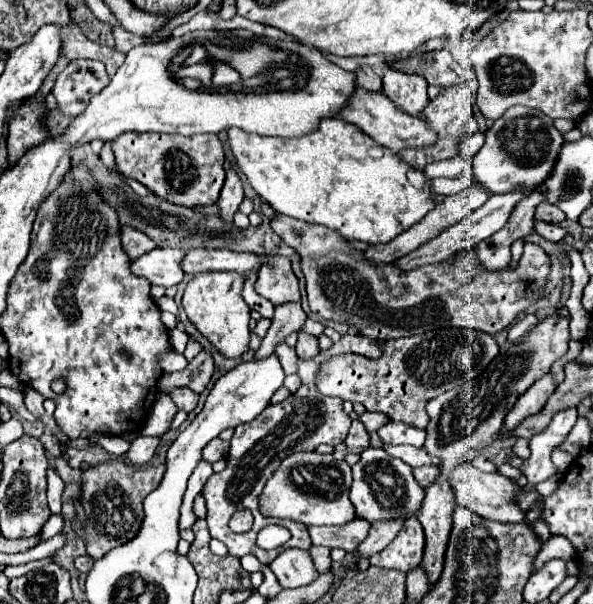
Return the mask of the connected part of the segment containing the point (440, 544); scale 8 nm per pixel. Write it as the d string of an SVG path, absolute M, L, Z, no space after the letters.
M438 476L438 480L426 488L426 498L422 502L422 510L418 520L424 528L426 548L422 558L422 570L428 576L430 588L440 580L444 570L444 552L448 544L448 536L452 530L452 510L454 510L454 492L446 478Z

